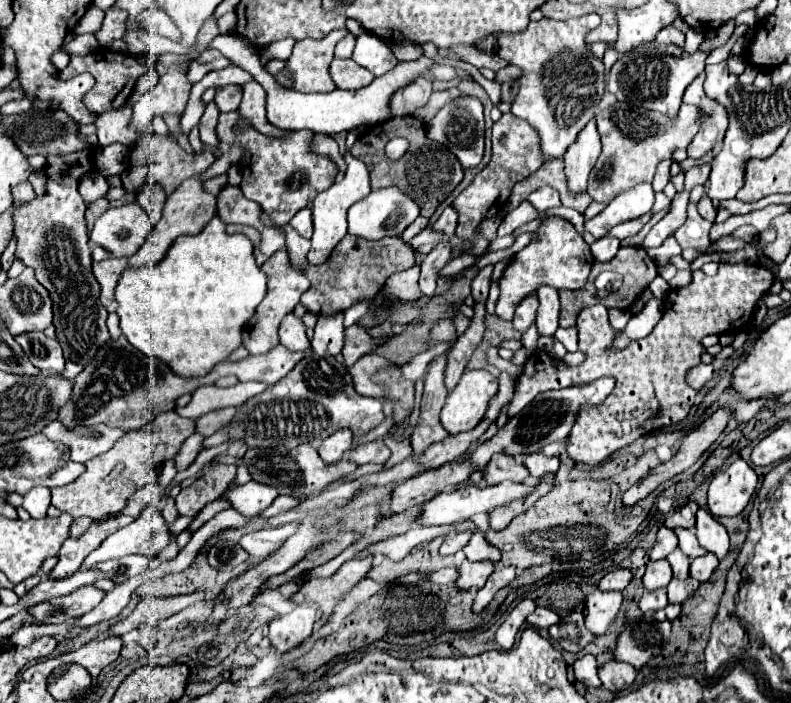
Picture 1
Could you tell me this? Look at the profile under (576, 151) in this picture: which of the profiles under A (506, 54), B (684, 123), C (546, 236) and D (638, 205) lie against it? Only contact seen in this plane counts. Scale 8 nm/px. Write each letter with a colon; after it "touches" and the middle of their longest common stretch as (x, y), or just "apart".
A: touches (578, 135)
B: touches (599, 154)
C: apart
D: apart

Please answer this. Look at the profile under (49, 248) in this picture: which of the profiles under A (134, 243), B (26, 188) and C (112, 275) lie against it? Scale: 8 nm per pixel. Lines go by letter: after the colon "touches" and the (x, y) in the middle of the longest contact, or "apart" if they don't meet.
A: touches (88, 239)
B: touches (25, 201)
C: touches (98, 284)

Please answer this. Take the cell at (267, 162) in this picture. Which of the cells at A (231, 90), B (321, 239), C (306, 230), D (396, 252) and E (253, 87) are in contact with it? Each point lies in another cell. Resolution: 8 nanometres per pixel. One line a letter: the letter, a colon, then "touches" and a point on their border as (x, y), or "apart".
A: touches (229, 110)
B: touches (319, 192)
C: touches (297, 212)
D: touches (273, 221)
E: touches (269, 134)

